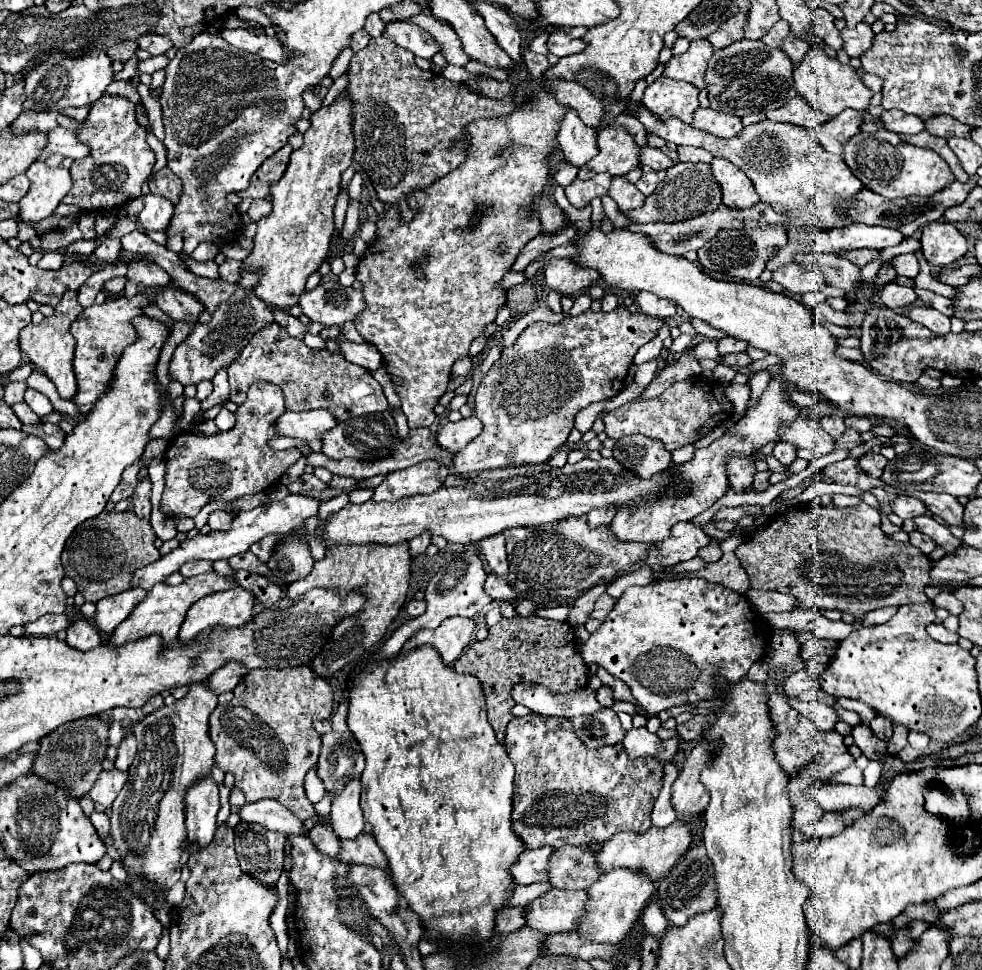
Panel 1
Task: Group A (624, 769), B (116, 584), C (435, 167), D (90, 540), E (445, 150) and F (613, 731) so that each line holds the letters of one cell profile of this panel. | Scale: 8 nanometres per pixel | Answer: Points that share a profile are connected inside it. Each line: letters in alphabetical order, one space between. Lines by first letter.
A
B D
C E
F

